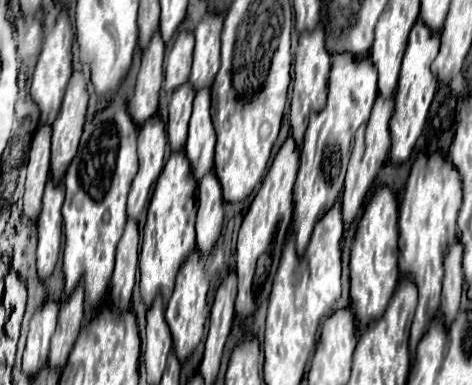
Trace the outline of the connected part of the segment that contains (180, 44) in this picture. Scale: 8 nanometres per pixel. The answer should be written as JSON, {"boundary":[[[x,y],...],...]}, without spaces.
{"boundary":[[[180,31],[172,51],[168,53],[166,59],[166,69],[164,69],[164,89],[172,93],[178,85],[188,81],[190,77],[190,67],[192,67],[192,49],[194,49],[194,37],[190,31]]]}

